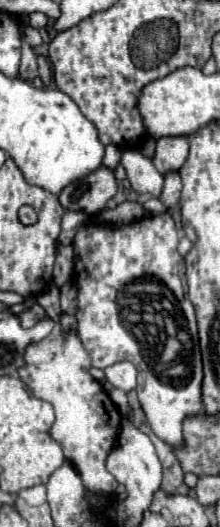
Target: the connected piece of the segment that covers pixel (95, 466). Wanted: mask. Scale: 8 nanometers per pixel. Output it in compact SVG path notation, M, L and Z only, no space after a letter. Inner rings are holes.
M56 323L54 331L40 341L40 345L30 345L26 349L24 361L26 365L18 371L20 379L36 397L52 403L56 419L50 427L50 437L62 445L66 459L82 477L84 487L94 495L114 493L118 481L106 471L106 457L116 445L122 417L106 389L90 375L92 363L76 331L64 331L62 325ZM38 381L46 381L46 385L42 387Z

